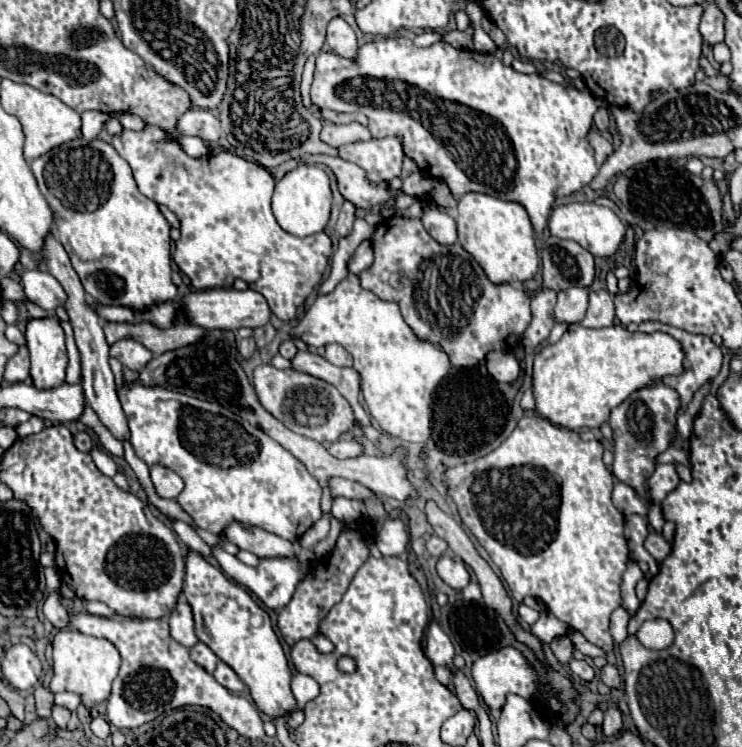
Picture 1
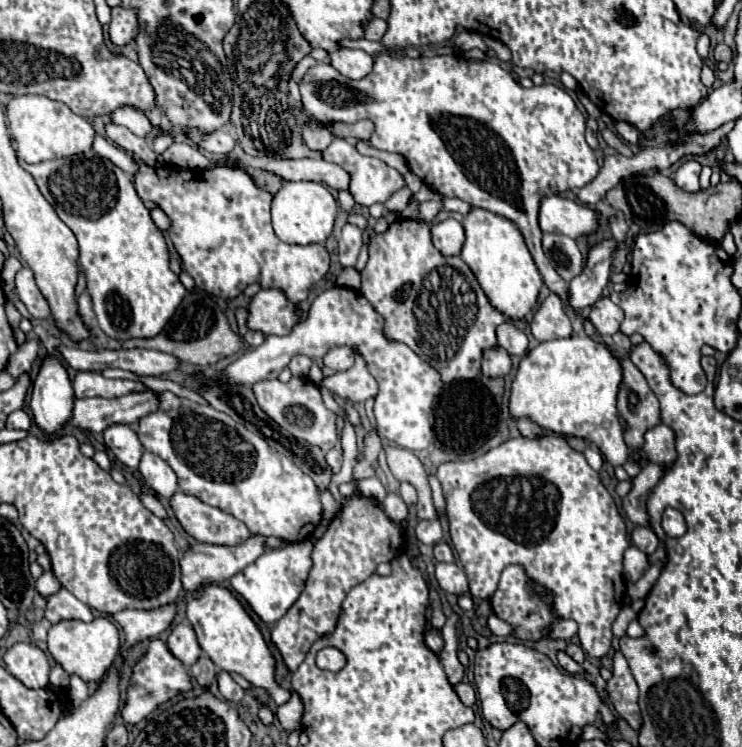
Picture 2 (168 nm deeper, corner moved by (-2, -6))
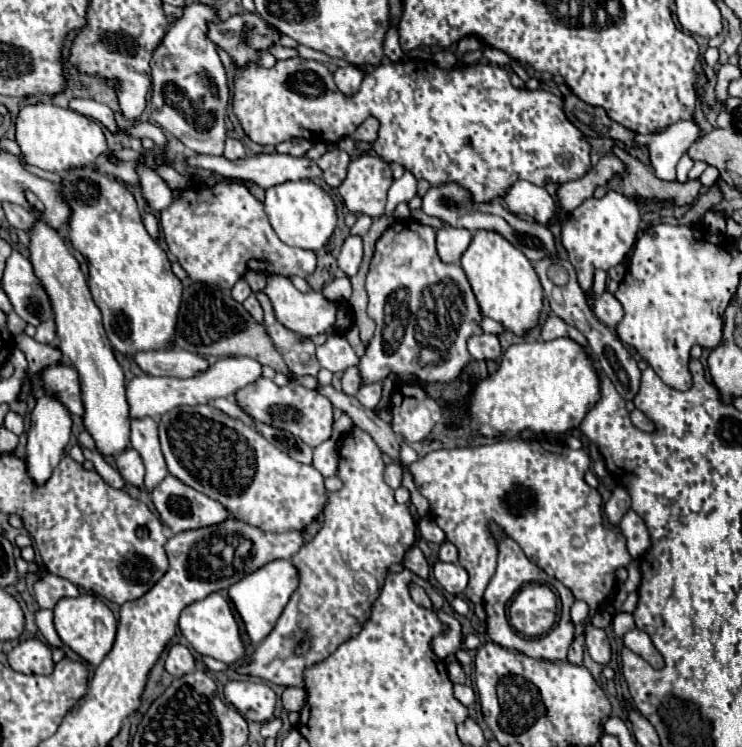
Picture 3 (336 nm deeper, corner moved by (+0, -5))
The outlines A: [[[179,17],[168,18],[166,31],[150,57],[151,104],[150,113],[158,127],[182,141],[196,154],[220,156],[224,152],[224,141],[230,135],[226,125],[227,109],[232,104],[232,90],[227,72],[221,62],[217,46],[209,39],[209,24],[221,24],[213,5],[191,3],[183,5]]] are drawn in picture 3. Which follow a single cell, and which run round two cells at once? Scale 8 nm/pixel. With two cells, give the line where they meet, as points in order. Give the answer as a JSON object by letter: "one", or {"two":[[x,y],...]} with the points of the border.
{"A":"one"}

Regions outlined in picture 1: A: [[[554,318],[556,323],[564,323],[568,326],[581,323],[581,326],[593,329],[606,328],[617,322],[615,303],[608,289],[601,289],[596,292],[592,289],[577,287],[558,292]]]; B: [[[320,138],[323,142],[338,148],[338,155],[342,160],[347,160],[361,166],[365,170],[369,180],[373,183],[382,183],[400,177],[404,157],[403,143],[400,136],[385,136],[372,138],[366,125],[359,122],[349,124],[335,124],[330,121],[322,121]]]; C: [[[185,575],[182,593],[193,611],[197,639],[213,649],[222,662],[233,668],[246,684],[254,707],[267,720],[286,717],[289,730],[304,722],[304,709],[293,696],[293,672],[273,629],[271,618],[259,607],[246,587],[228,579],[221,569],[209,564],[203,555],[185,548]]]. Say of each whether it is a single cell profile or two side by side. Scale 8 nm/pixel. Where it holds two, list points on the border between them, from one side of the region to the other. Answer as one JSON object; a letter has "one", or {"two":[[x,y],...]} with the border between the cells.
{"A":{"two":[[590,290],[587,295],[587,307],[584,316],[580,320],[581,322]]},"B":{"two":[[370,138],[347,143],[338,149]]},"C":"one"}

